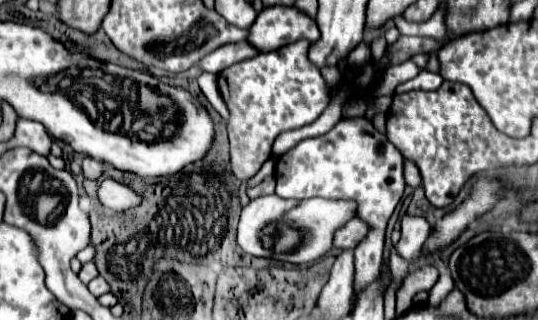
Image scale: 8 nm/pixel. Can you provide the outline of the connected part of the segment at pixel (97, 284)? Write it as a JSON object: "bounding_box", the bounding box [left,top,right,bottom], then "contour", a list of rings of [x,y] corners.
{"bounding_box":[88,278,110,298],"contour":[[[94,278],[90,284],[88,284],[88,290],[98,298],[98,296],[102,296],[102,294],[106,294],[106,292],[110,292],[110,286],[106,284],[106,280],[104,278]]]}

